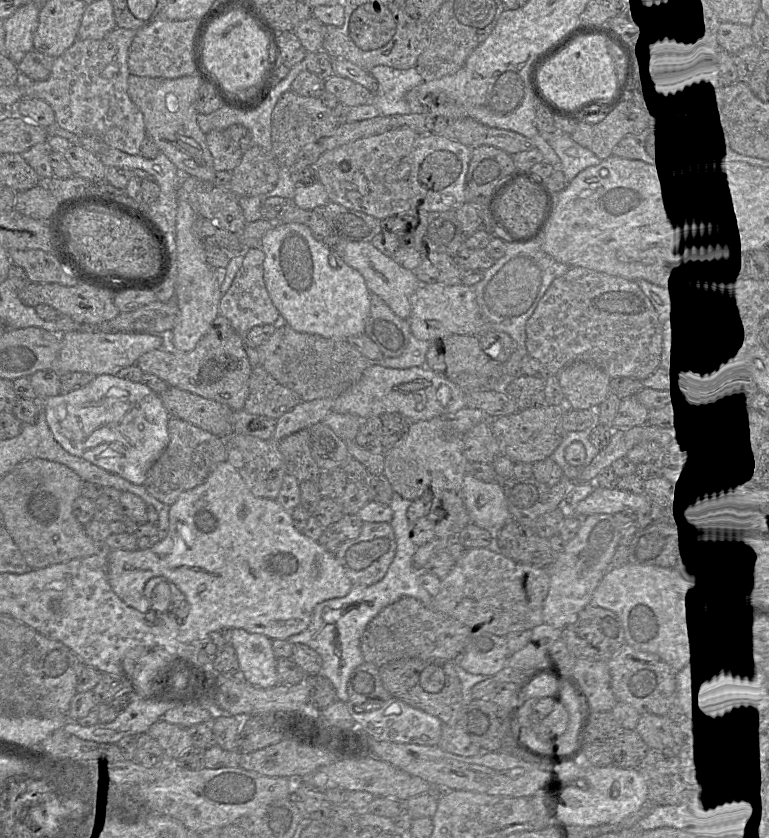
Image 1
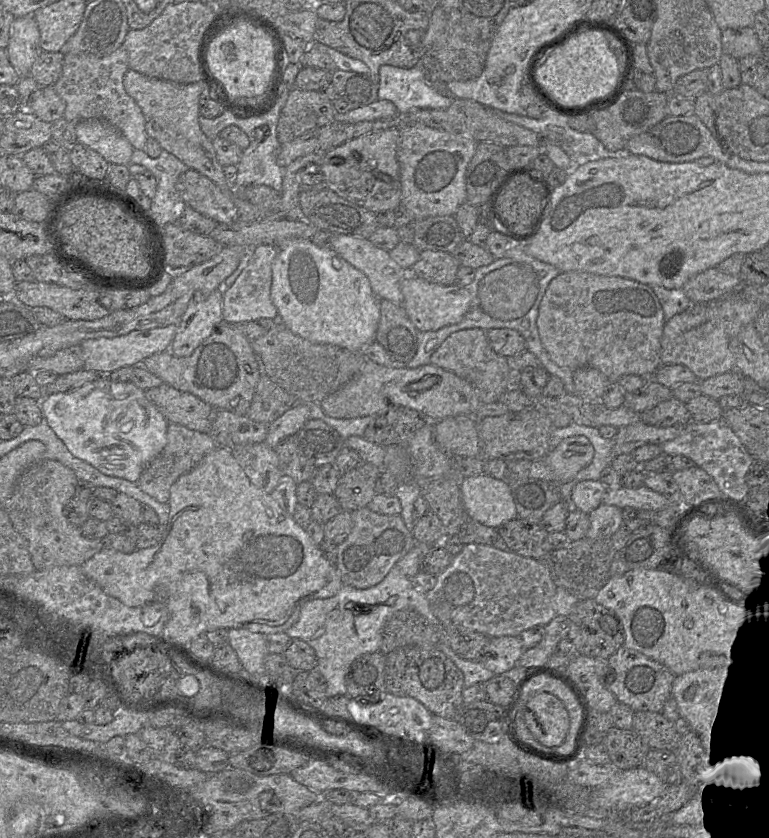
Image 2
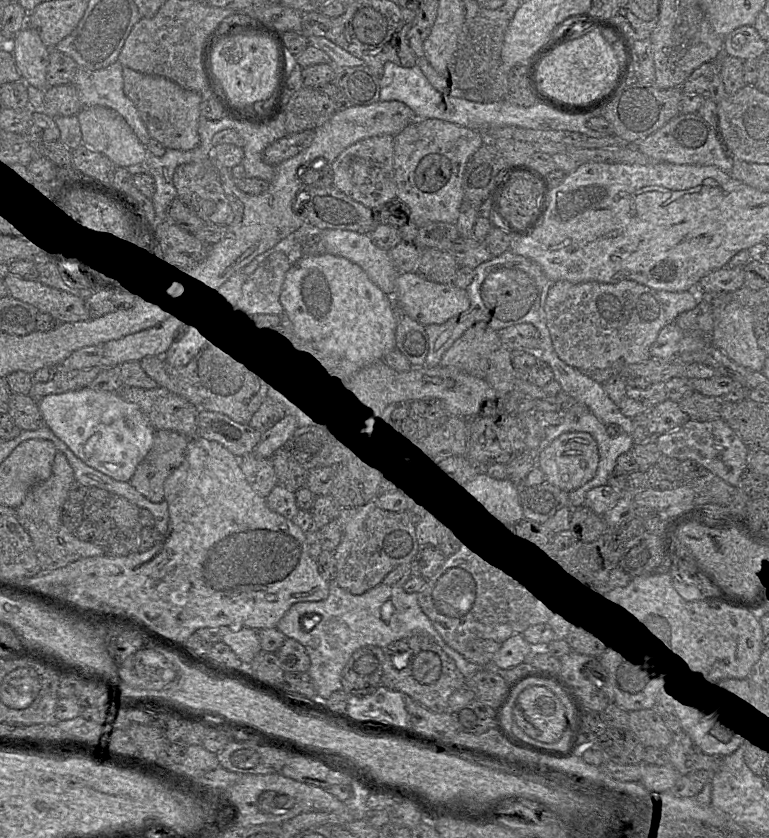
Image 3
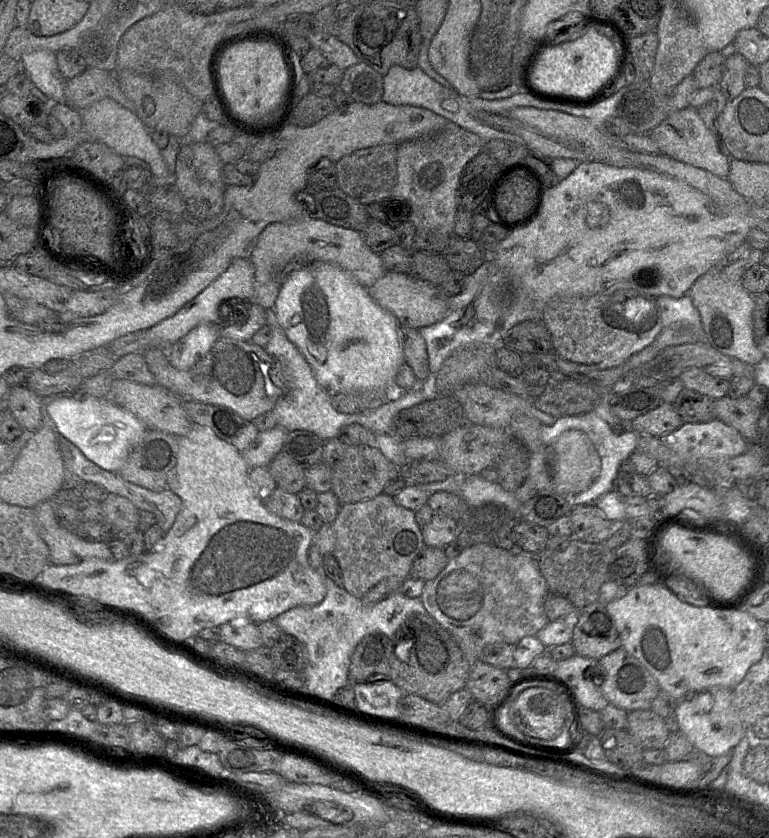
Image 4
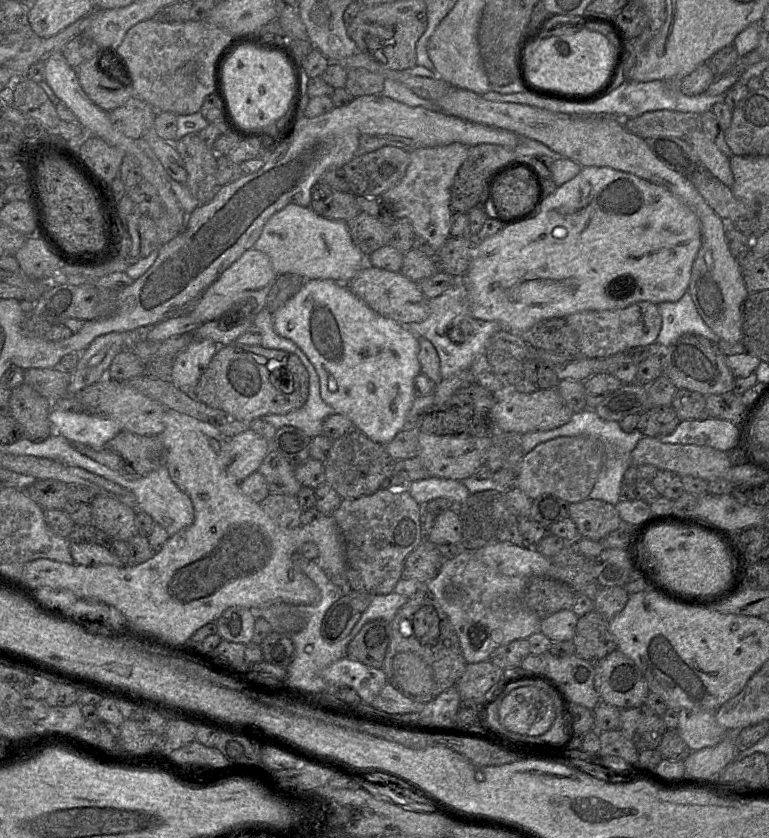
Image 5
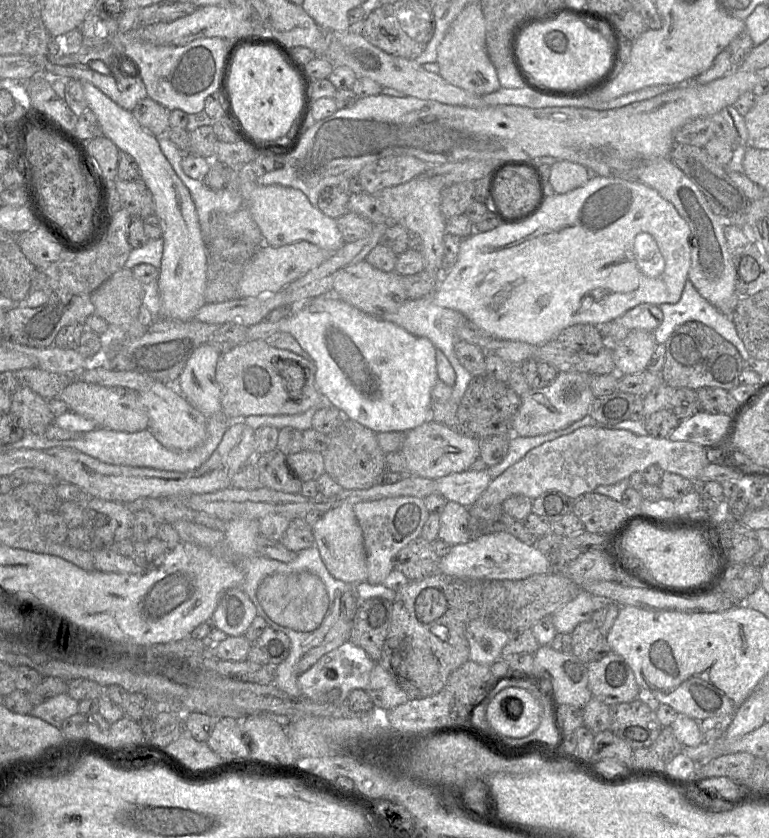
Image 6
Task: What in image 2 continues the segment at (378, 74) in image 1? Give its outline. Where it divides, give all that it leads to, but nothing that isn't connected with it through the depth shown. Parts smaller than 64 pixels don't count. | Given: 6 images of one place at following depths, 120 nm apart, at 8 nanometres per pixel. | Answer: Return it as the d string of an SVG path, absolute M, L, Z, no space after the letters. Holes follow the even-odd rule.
M382 65L379 77L378 100L392 102L398 113L422 109L446 109L455 99L441 93L431 84L420 65L411 69Z

